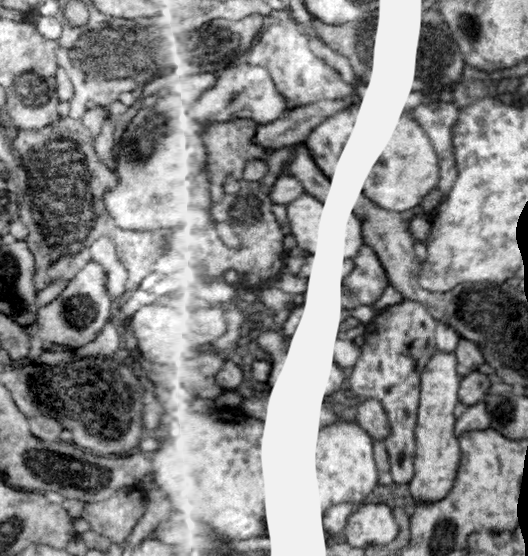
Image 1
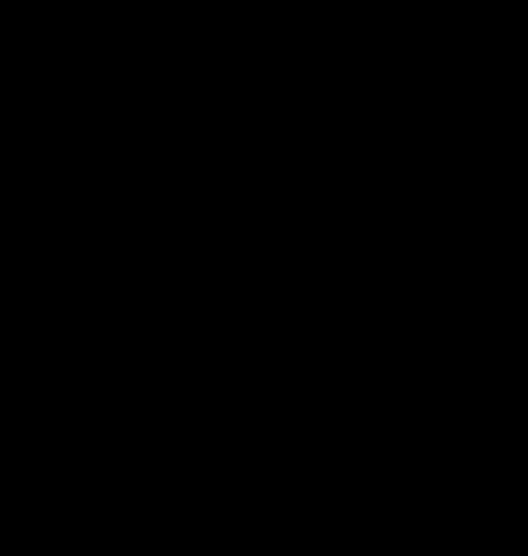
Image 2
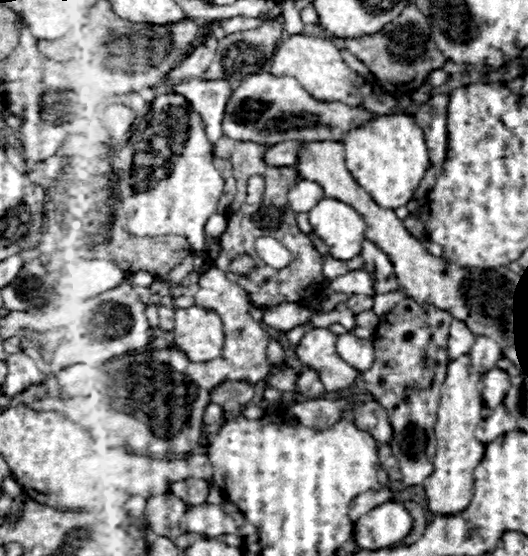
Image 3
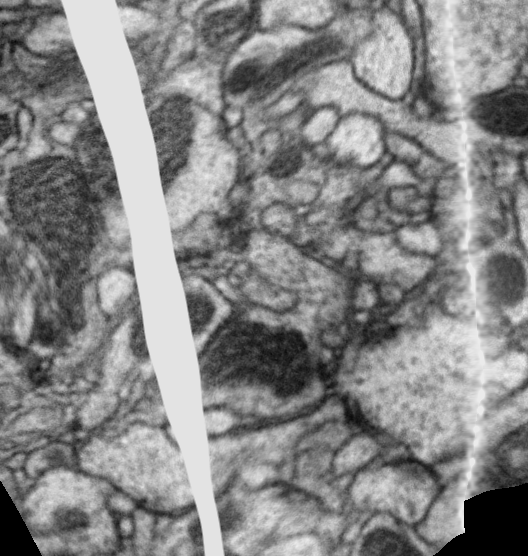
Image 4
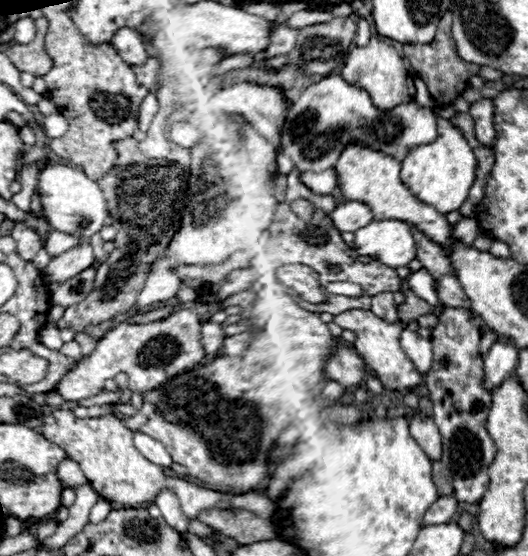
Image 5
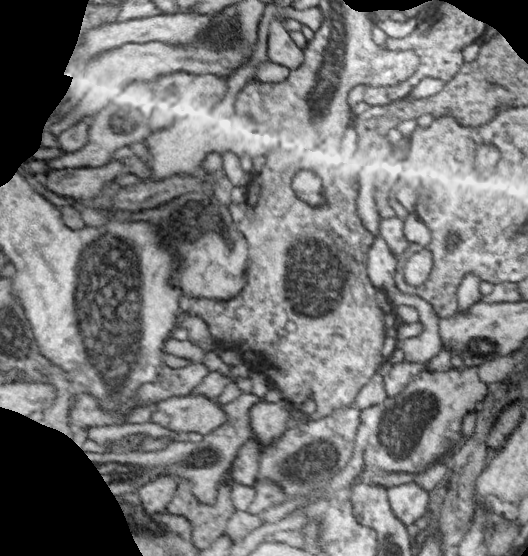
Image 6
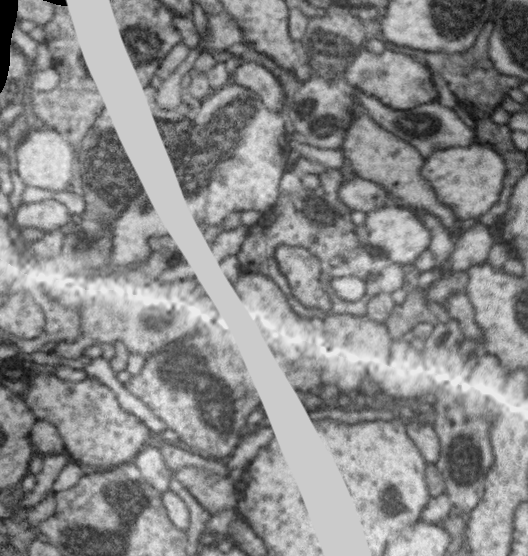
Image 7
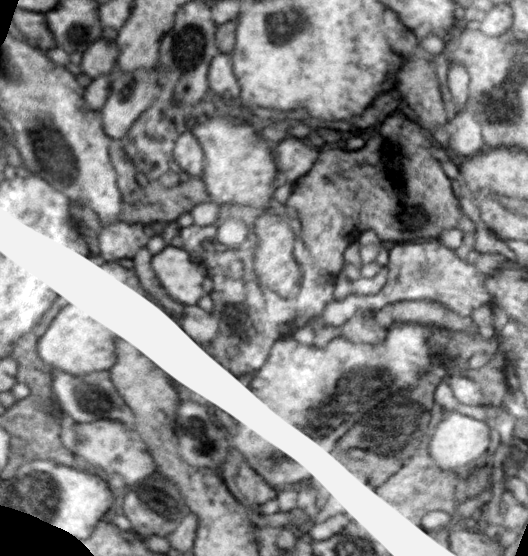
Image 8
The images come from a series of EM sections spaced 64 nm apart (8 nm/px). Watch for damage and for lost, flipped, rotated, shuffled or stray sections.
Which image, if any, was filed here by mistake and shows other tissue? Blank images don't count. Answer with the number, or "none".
6

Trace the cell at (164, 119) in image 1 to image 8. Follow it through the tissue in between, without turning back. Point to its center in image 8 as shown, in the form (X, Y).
(304, 398)

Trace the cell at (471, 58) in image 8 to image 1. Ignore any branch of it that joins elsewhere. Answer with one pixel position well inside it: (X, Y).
(1, 523)

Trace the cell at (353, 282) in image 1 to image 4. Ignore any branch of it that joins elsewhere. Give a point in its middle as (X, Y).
(404, 149)

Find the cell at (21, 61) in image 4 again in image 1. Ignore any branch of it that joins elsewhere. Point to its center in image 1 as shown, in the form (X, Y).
(102, 64)

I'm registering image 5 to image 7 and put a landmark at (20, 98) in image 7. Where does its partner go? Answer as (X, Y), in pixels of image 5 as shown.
(38, 148)

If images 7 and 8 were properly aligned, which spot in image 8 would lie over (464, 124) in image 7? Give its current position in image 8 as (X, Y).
(58, 394)

